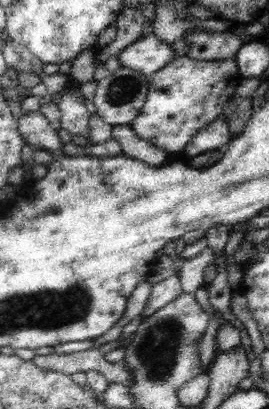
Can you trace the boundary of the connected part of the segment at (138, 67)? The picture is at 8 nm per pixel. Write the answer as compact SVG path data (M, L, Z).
M156 35L142 37L121 50L118 60L121 66L140 72L150 78L173 59L172 43L160 41Z

